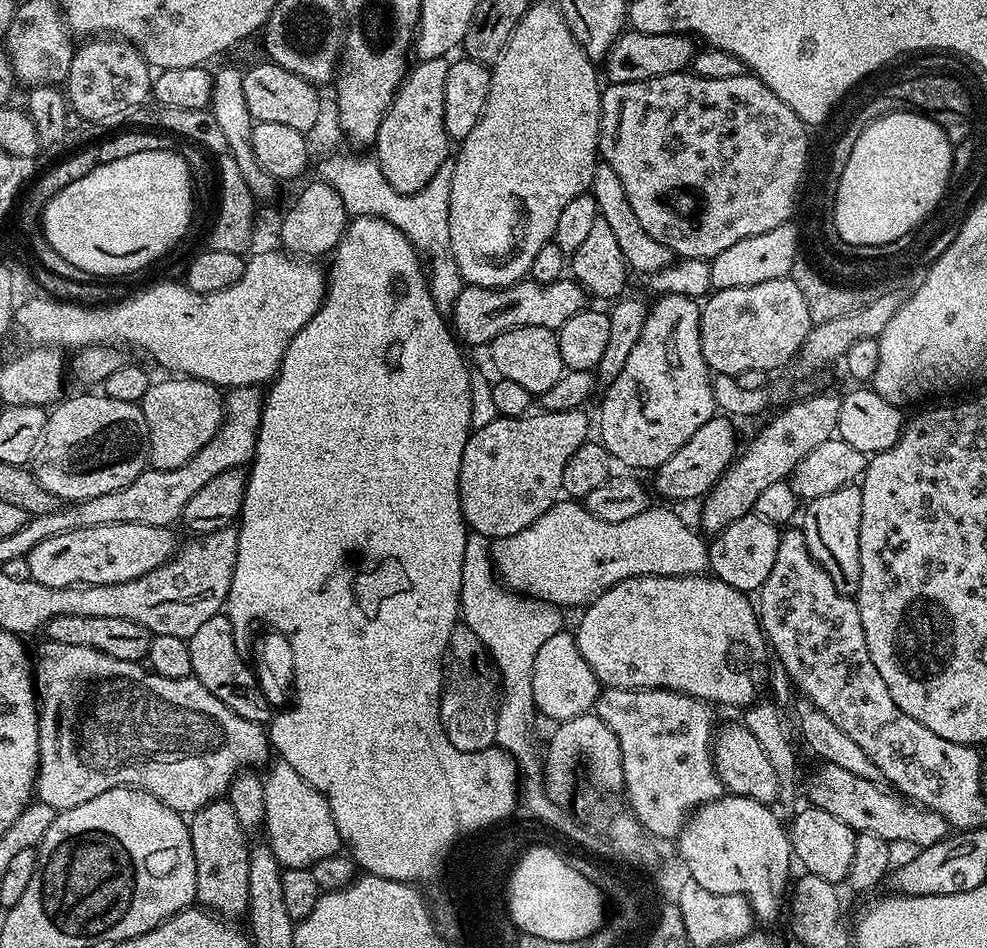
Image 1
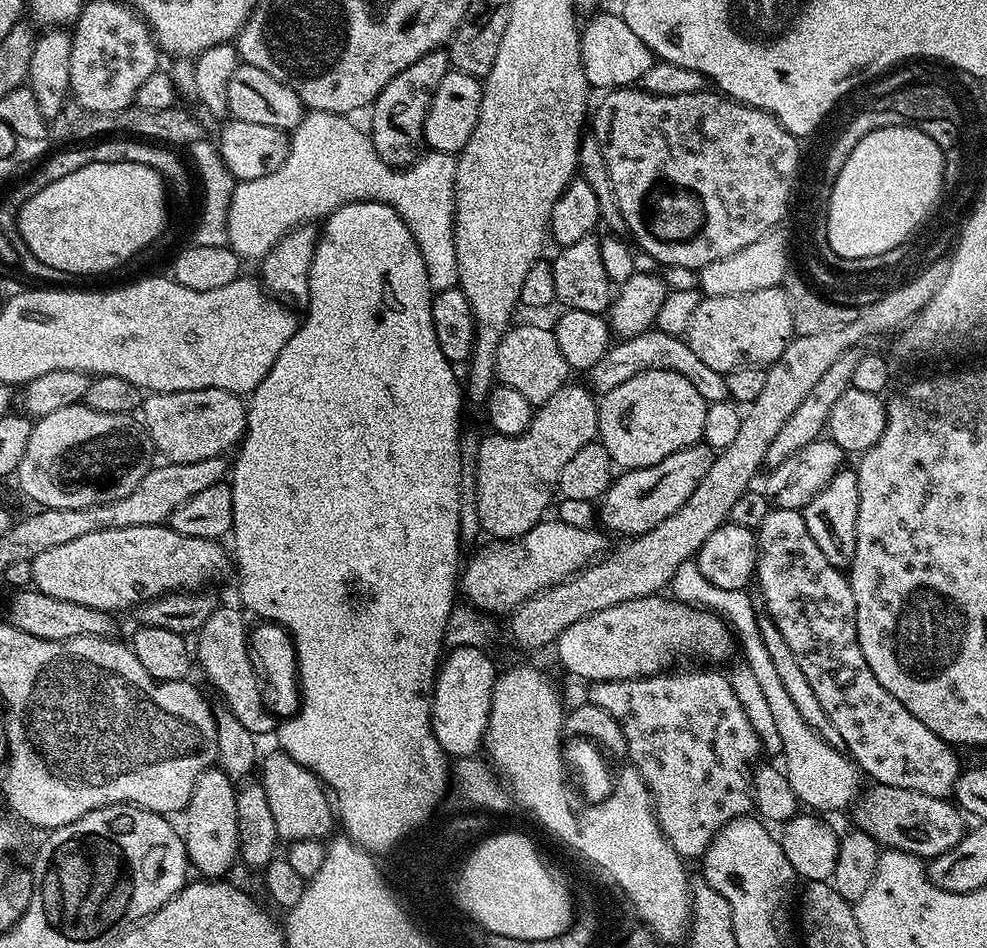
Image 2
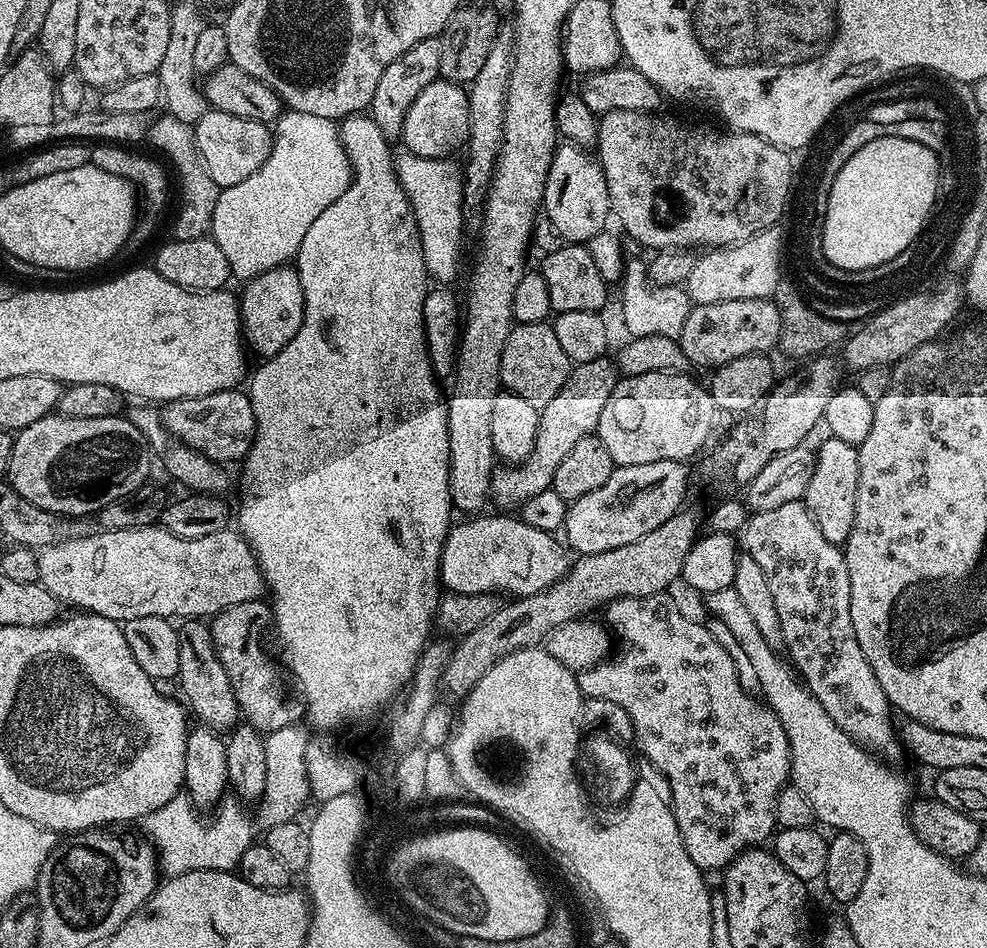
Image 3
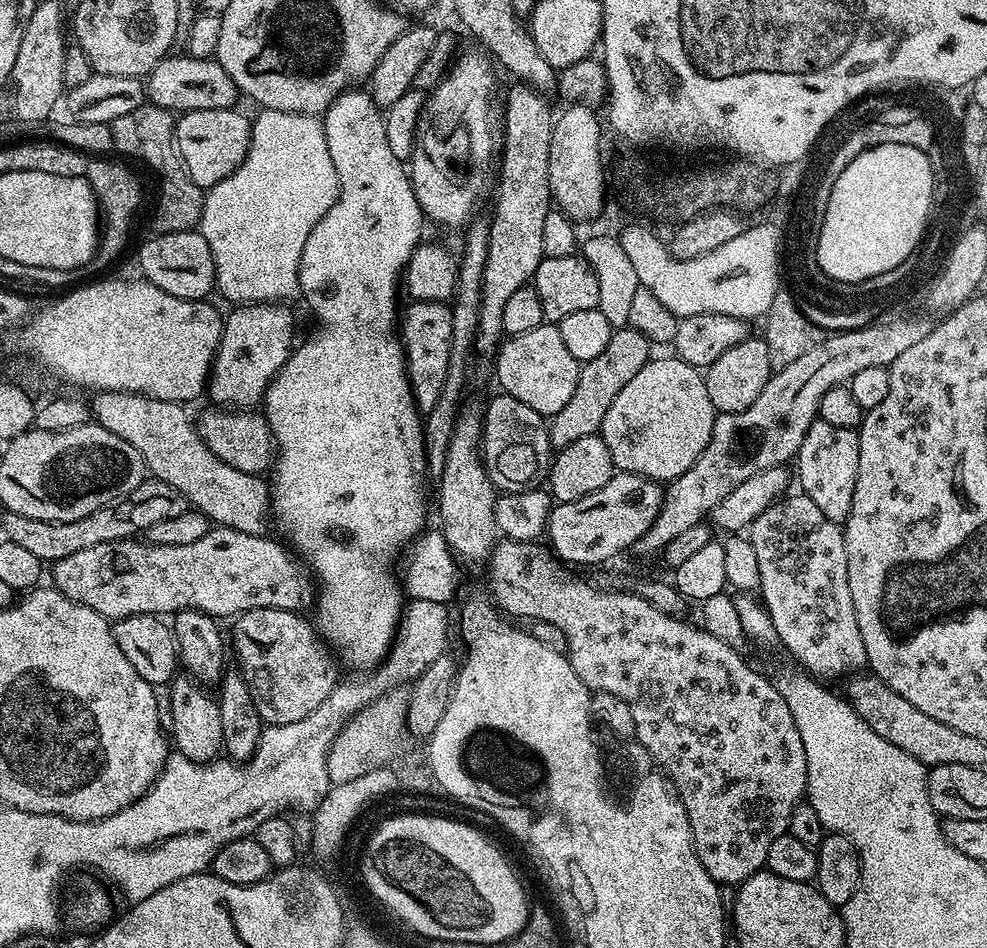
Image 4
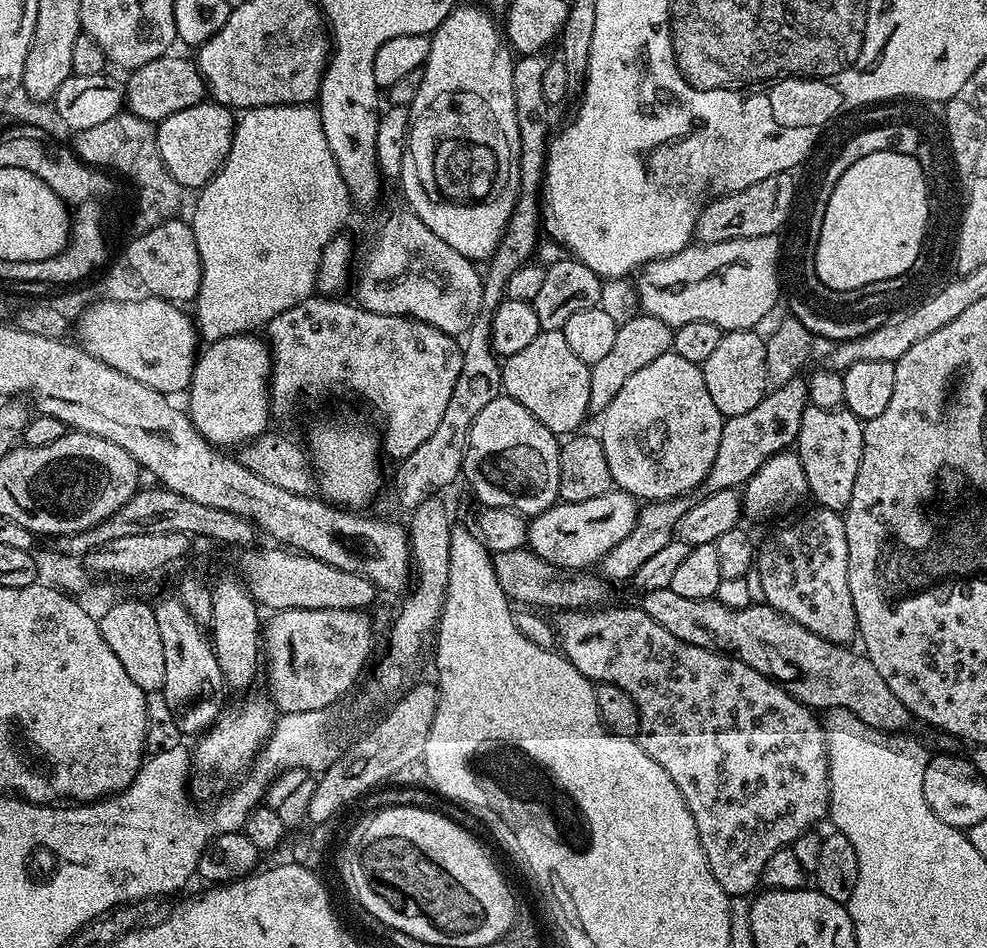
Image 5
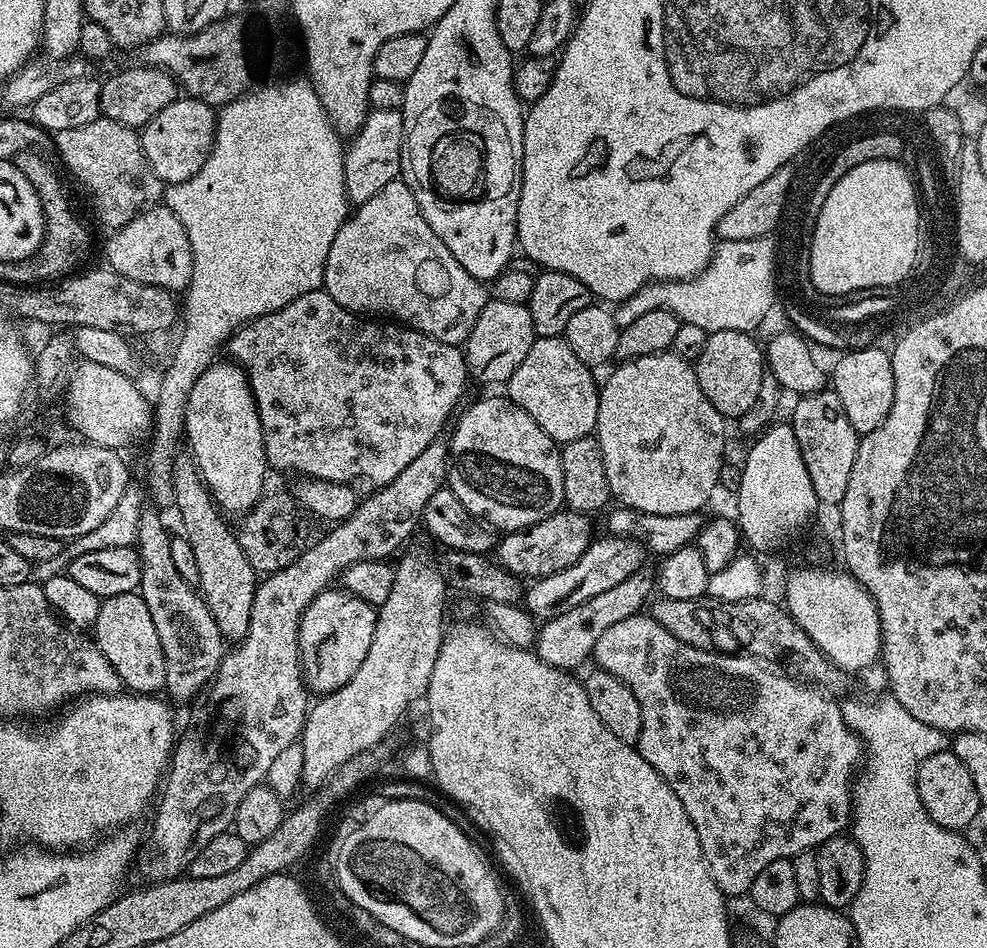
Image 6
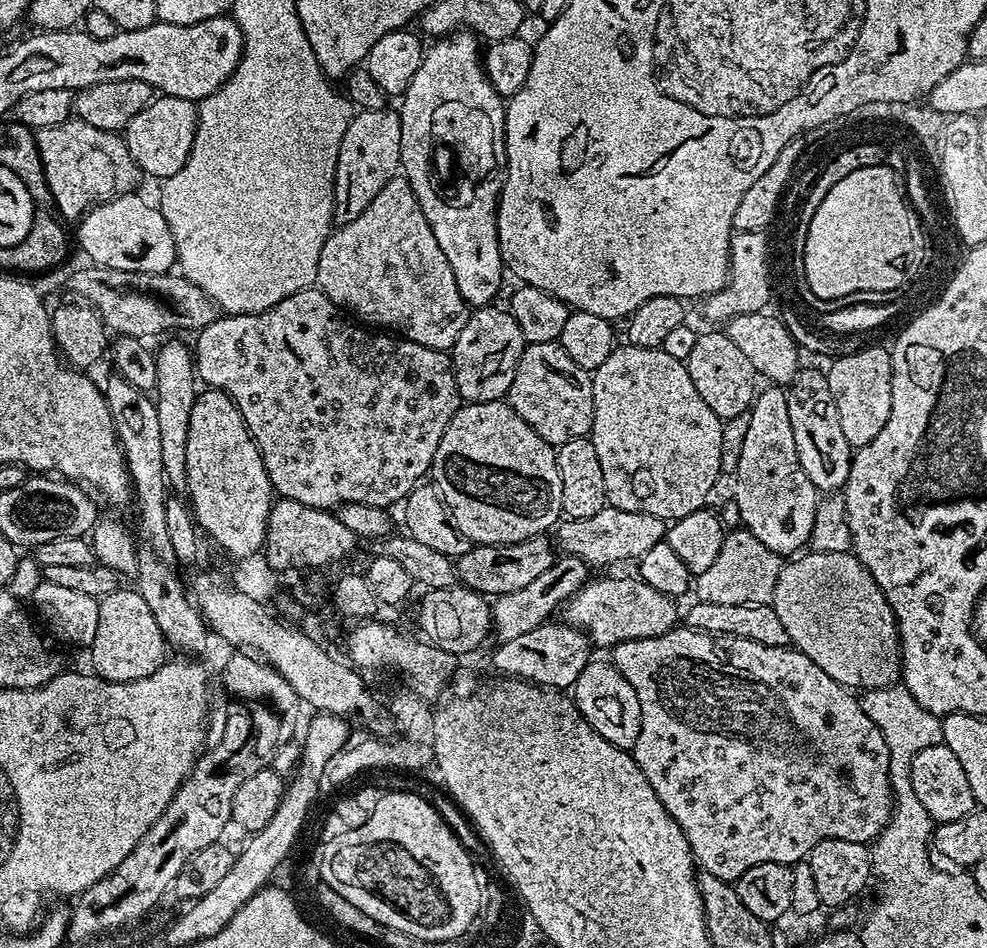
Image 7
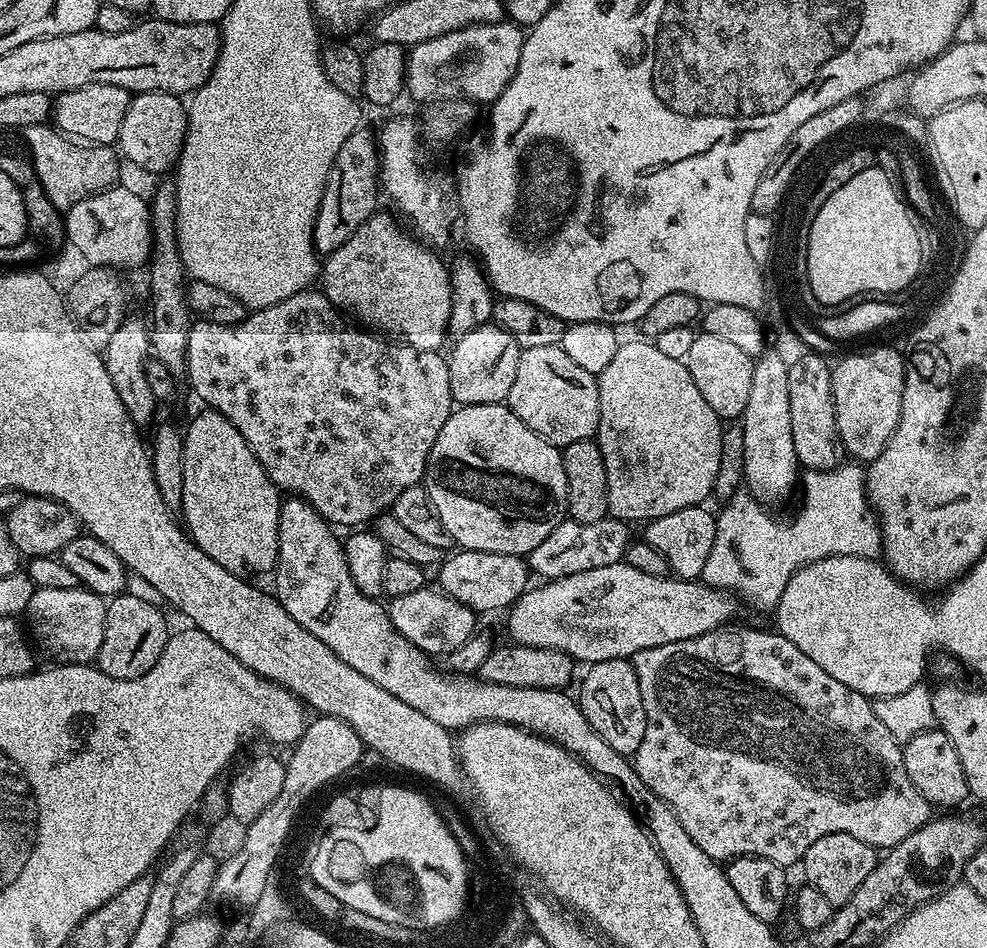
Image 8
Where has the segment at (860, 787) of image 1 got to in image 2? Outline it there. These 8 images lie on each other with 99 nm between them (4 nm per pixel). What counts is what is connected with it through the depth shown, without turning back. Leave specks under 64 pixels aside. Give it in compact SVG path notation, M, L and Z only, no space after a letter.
M873 783L872 788L865 787L862 795L855 801L851 809L855 827L860 828L866 834L870 834L876 843L888 850L909 852L912 856L918 856L927 862L938 854L946 854L946 850L958 846L962 842L966 831L966 816L963 811L951 799L934 798L930 794L922 794L918 790L902 790L902 786L886 786Z

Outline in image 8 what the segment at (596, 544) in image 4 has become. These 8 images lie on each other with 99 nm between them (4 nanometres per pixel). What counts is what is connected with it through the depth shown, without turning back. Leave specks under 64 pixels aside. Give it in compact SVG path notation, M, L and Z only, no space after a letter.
M456 550L452 557L439 565L439 591L462 602L477 614L507 610L519 600L530 580L530 569L525 557L514 554L490 554L482 550Z

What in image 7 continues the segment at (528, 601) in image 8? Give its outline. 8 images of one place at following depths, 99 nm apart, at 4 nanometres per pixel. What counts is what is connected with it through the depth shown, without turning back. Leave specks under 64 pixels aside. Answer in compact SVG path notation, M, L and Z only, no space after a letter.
M608 576L605 580L592 578L568 599L567 604L563 605L562 620L565 624L579 628L595 647L597 644L604 650L611 650L615 644L634 638L654 638L658 634L666 634L671 628L677 627L676 604L677 601L673 597L654 590L654 586L642 582L639 578L632 577L632 580L628 576Z

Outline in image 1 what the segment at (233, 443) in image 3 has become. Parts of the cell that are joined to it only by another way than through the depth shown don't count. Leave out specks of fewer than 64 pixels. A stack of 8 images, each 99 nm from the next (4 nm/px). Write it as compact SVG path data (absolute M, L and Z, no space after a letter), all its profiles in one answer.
M181 376L164 379L168 380L156 380L150 384L139 405L148 427L148 459L151 467L174 470L190 462L190 458L194 458L194 454L198 454L198 450L202 450L202 446L214 438L224 421L224 396L221 389L207 380Z

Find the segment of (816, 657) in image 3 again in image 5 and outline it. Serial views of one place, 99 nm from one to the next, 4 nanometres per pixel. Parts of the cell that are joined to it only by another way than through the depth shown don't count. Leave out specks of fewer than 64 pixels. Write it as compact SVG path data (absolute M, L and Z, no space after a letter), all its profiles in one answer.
M829 508L813 509L765 538L756 553L754 571L762 578L765 604L830 643L848 646L858 633L850 598L844 517Z

